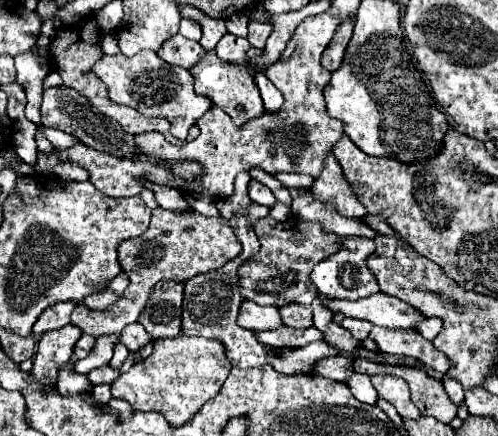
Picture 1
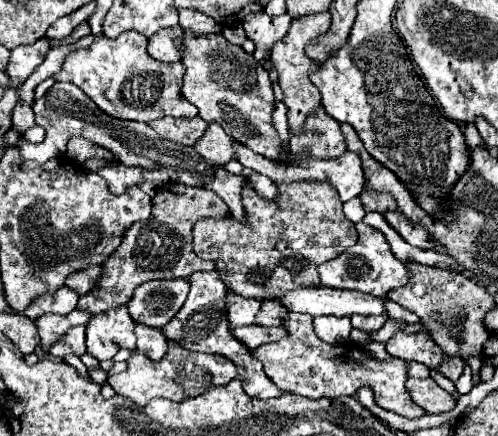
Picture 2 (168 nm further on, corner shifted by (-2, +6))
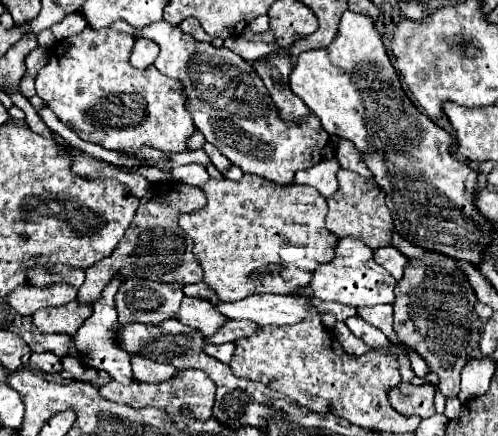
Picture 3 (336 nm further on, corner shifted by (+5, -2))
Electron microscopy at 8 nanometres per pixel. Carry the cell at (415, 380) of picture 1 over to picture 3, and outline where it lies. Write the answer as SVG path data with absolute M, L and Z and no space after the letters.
M401 382L399 386L389 390L389 404L403 416L415 414L421 418L429 418L435 414L433 396L435 396L435 386L431 384L413 386L413 384Z

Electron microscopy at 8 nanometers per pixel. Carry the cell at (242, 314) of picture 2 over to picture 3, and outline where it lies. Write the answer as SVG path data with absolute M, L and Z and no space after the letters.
M183 298L179 310L173 314L181 324L201 332L203 336L211 336L219 330L219 326L225 322L225 316L217 316L213 312L213 306L207 300L199 298Z

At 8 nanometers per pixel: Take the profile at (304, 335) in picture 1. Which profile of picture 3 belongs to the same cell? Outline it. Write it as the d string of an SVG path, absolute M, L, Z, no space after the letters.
M225 342L225 344L205 344L203 352L223 364L229 364L231 356L233 356L233 342Z

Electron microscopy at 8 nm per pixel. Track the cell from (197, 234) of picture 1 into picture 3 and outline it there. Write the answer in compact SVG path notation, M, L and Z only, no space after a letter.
M165 182L151 184L147 194L141 198L137 214L131 226L125 230L123 238L111 252L111 256L99 260L87 270L87 278L79 288L77 300L83 304L93 304L103 292L105 284L113 274L121 272L123 278L147 278L155 282L177 282L177 284L193 284L203 280L203 268L195 260L191 252L189 236L179 228L177 218L185 210L201 210L205 206L205 194L197 186L181 184L181 182Z

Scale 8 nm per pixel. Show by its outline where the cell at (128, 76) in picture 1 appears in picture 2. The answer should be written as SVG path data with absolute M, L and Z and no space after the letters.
M126 32L124 36L118 36L114 40L96 38L88 50L76 50L68 54L62 70L54 74L54 78L60 82L74 82L98 104L98 108L116 118L150 122L164 116L198 116L198 108L182 96L182 80L186 72L184 64L160 62L152 58L146 48L148 38L140 36L138 32Z

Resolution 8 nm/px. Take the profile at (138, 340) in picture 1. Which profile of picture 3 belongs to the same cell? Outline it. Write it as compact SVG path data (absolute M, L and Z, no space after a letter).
M133 356L131 366L133 366L135 380L147 382L147 384L159 384L159 382L171 380L177 374L177 368L173 368L171 364L159 364L153 360L145 360L141 356Z

